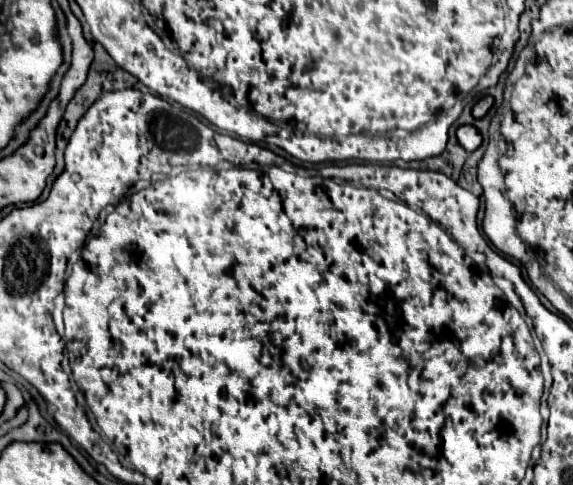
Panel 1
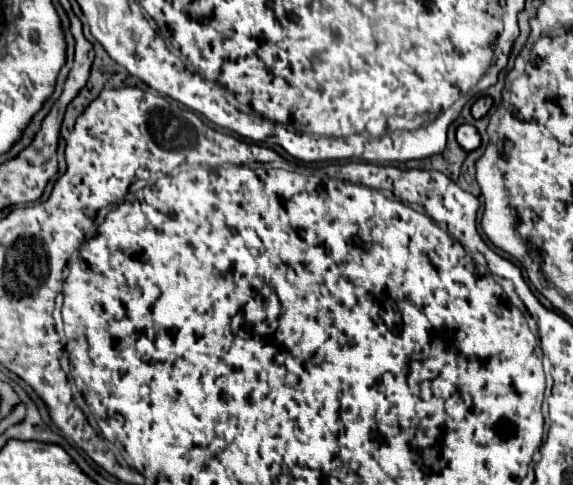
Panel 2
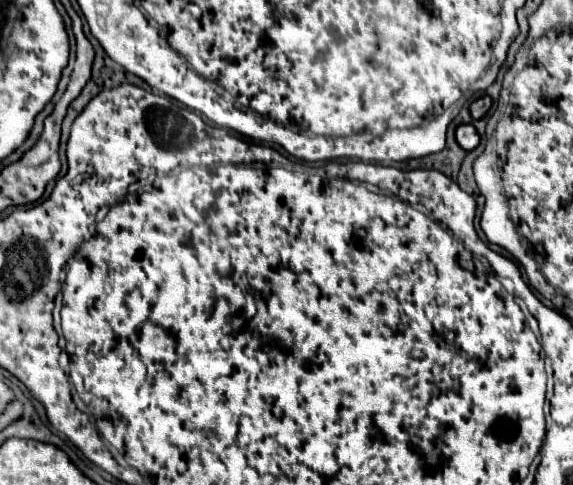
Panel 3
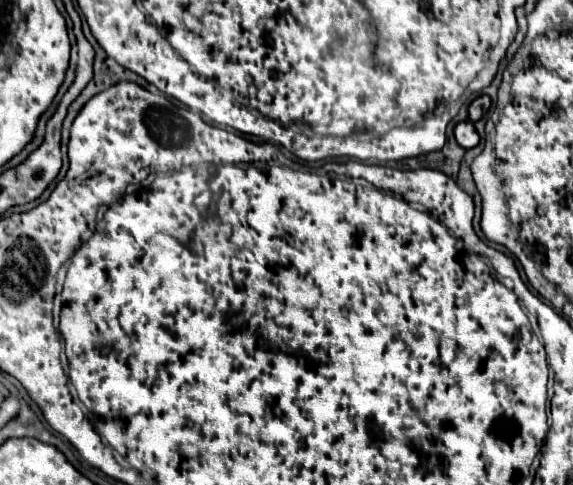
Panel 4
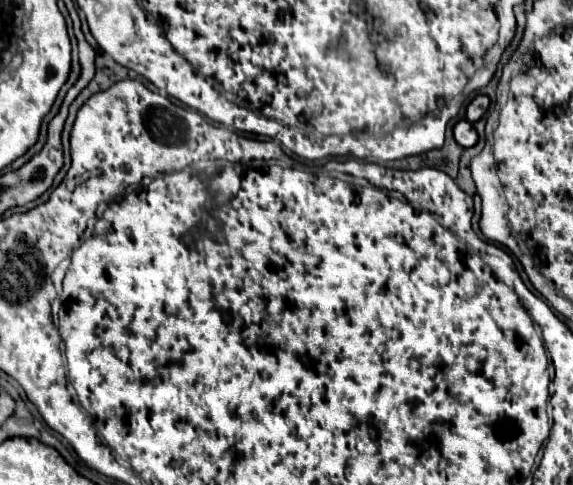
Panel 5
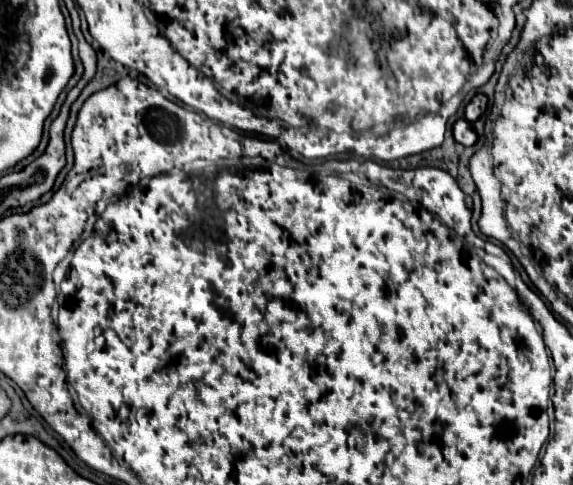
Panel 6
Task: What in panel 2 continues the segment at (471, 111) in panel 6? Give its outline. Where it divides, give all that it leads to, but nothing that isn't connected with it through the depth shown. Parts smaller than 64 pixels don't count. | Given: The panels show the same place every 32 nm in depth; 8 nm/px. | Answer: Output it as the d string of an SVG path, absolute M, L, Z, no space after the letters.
M482 96L482 98L478 98L478 100L472 104L472 116L478 120L478 118L484 117L491 107L492 98L490 98L490 96Z

